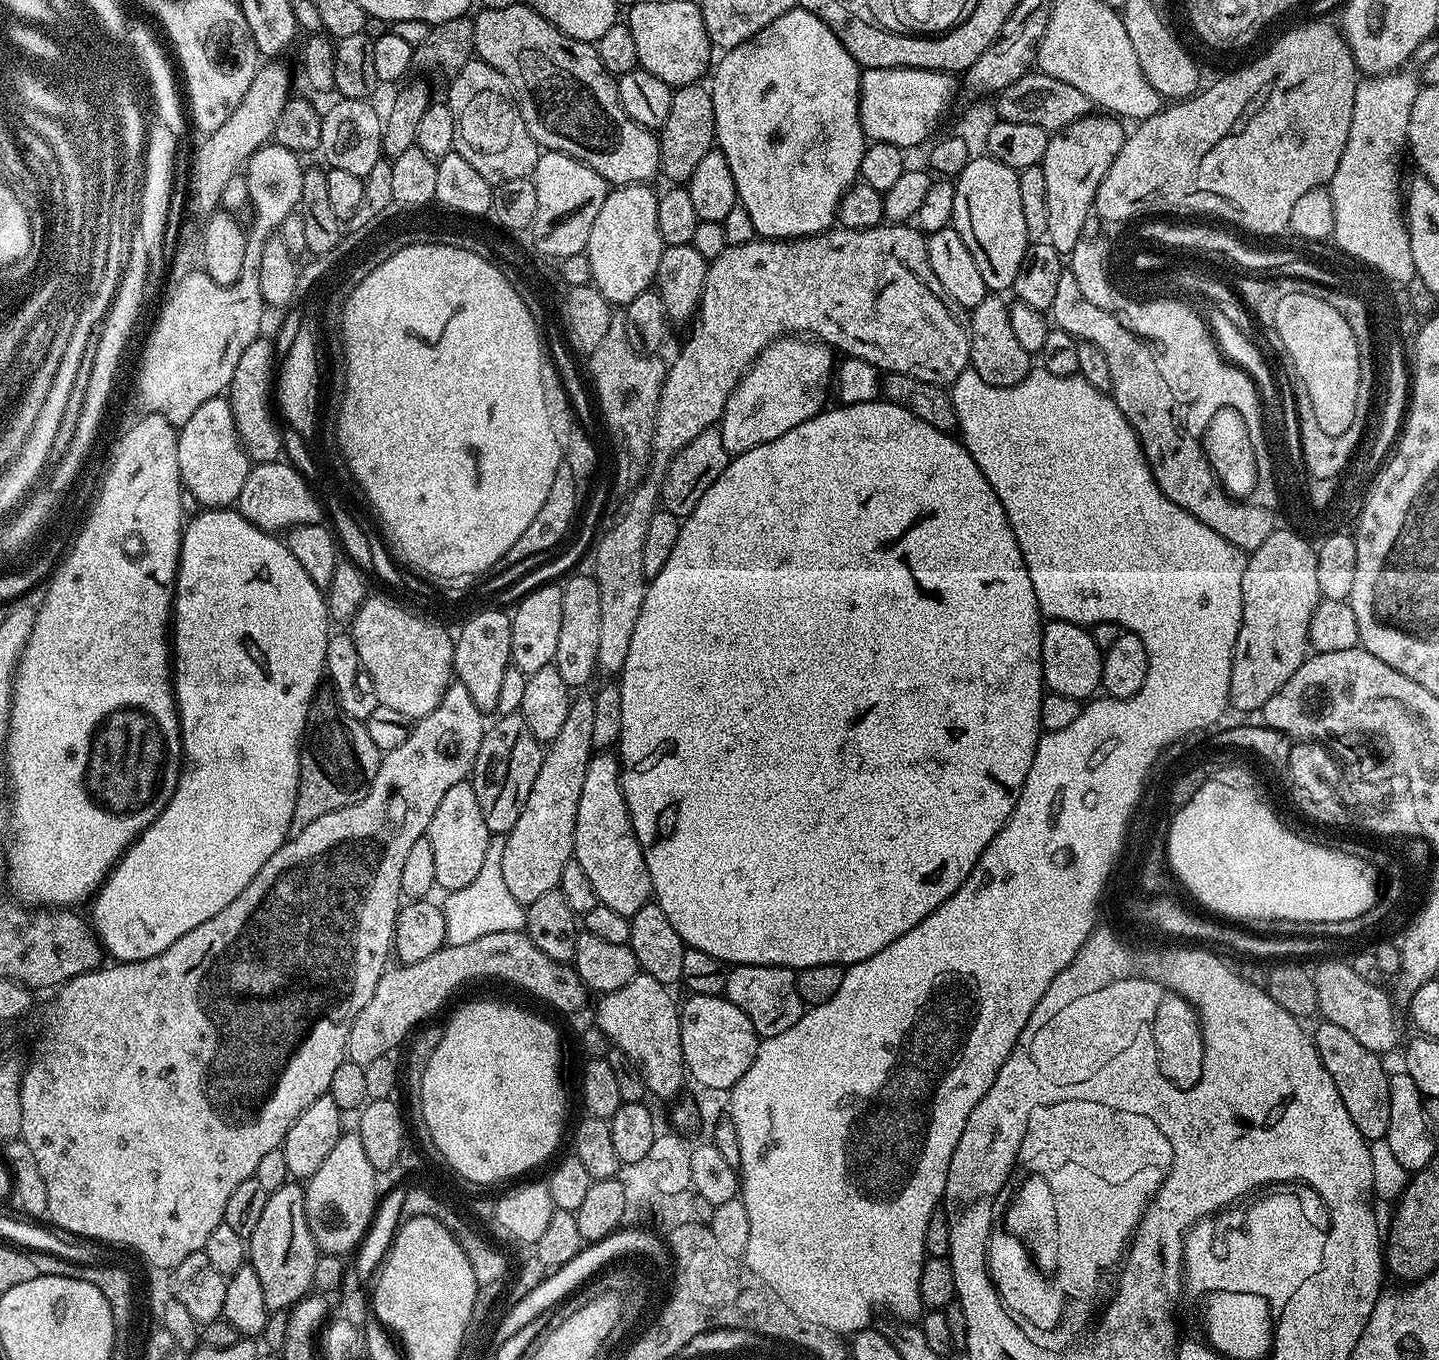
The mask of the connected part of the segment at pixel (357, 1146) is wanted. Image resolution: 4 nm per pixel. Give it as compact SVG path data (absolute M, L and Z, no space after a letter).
M359 1134L341 1135L334 1150L330 1150L330 1155L326 1157L326 1162L318 1166L318 1174L307 1180L304 1189L310 1234L314 1234L316 1247L321 1253L344 1256L360 1244L377 1211L376 1179L378 1173L366 1156Z

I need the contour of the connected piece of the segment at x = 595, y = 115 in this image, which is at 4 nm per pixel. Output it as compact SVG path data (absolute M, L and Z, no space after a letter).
M514 2L505 8L481 7L479 11L472 20L475 55L508 79L512 95L520 105L526 130L530 130L541 149L578 158L578 162L602 174L602 178L612 186L648 184L660 176L657 133L651 128L643 128L630 118L630 114L626 114L616 89L616 80L608 73L606 66L602 66L595 43L570 38L524 2Z

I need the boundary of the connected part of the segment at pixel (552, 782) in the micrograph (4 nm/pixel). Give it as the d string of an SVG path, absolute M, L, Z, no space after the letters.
M588 690L572 696L565 725L558 732L558 738L544 748L542 770L538 770L538 778L534 778L534 790L530 790L530 798L526 798L526 806L522 806L522 815L504 836L502 878L510 894L522 905L533 904L542 894L557 891L562 870L566 862L573 859L578 797L582 794L582 781L586 779L586 766L594 755L595 701L595 695Z

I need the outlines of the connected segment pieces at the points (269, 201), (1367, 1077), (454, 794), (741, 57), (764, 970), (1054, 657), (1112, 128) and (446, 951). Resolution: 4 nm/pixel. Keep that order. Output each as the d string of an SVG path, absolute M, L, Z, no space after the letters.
M270 142L252 153L246 162L244 175L247 178L249 205L255 216L246 232L244 256L254 258L256 264L262 264L262 250L265 249L266 241L273 237L286 217L299 207L304 177L304 166L299 160L297 153Z
M1320 1022L1310 1039L1330 1078L1334 1078L1338 1094L1342 1094L1342 1103L1354 1126L1358 1126L1358 1134L1362 1134L1369 1142L1387 1137L1390 1130L1390 1072L1389 1069L1384 1069L1384 1064L1380 1061L1383 1059L1377 1053L1366 1050L1366 1046L1357 1042L1348 1031L1342 1030L1342 1026Z
M468 780L458 782L458 786L450 786L442 802L438 802L438 810L434 810L434 818L430 818L430 826L426 833L430 847L434 849L434 874L436 882L445 893L454 890L462 890L464 886L470 886L474 878L478 878L478 870L482 870L482 862L486 862L486 850L488 849L488 837L490 835L486 826L486 818L482 818L482 806L478 806L478 794L474 794L471 783Z
M799 6L791 8L782 18L774 18L770 26L758 30L754 38L742 42L737 48L727 49L723 53L720 65L711 73L712 84L710 91L714 102L714 122L716 123L716 144L718 150L730 162L730 174L734 174L736 183L736 199L739 207L750 214L750 222L754 222L754 230L757 237L765 240L799 240L801 236L819 236L822 232L827 232L837 223L840 211L840 199L844 193L857 183L860 175L860 163L862 154L866 147L866 137L860 125L860 73L862 71L858 61L850 58L846 46L810 10Z
M738 964L729 971L723 995L728 997L754 1026L756 1035L763 1038L782 1034L782 1030L790 1030L794 1022L803 1018L806 1006L798 994L796 972L782 966L766 966L765 964Z
M1048 620L1043 625L1042 670L1048 692L1066 694L1066 698L1074 698L1081 702L1087 701L1095 697L1101 687L1103 665L1103 655L1100 648L1094 646L1094 638L1087 627L1065 620Z
M1089 114L1078 122L1060 129L1049 139L1042 167L1046 174L1046 206L1050 206L1050 226L1046 237L1047 243L1054 246L1054 250L1061 254L1070 254L1074 246L1085 235L1084 223L1088 220L1088 212L1093 211L1098 186L1110 170L1114 158L1118 158L1118 150L1122 150L1126 128L1117 117L1111 114Z
M523 930L485 934L462 946L445 943L443 948L430 954L430 958L389 967L382 978L378 978L374 998L362 1006L358 1018L354 1018L350 1026L347 1059L363 1066L374 1062L374 1058L389 1055L393 1051L391 1048L409 1039L408 1031L415 1024L423 1025L423 1020L434 1015L451 998L452 992L471 980L505 980L508 984L517 984L522 991L545 1000L560 1012L576 1012L590 997L589 989L580 981L575 967L568 962L546 958Z

